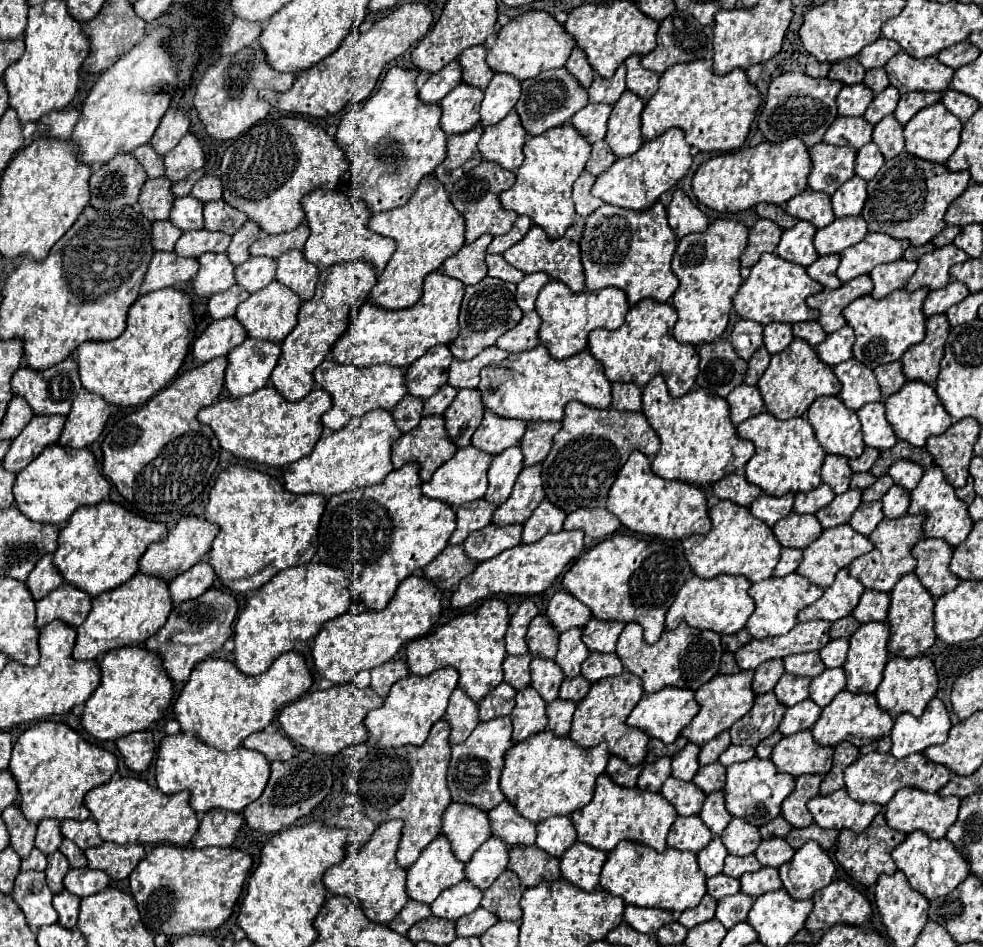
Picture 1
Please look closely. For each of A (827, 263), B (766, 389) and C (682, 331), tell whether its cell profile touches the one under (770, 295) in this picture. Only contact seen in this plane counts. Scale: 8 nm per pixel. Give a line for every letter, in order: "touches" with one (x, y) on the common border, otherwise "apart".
A: touches (814, 278)
B: apart
C: touches (736, 292)

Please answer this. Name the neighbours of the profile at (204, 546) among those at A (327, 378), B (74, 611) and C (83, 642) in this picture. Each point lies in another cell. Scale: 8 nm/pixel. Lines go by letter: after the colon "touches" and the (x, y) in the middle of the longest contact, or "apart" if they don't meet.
A: apart
B: apart
C: touches (153, 576)

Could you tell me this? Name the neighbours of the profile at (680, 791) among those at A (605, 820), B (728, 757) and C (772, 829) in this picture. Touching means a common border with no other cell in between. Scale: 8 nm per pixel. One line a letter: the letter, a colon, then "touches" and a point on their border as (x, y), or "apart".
A: touches (669, 802)
B: apart
C: apart

